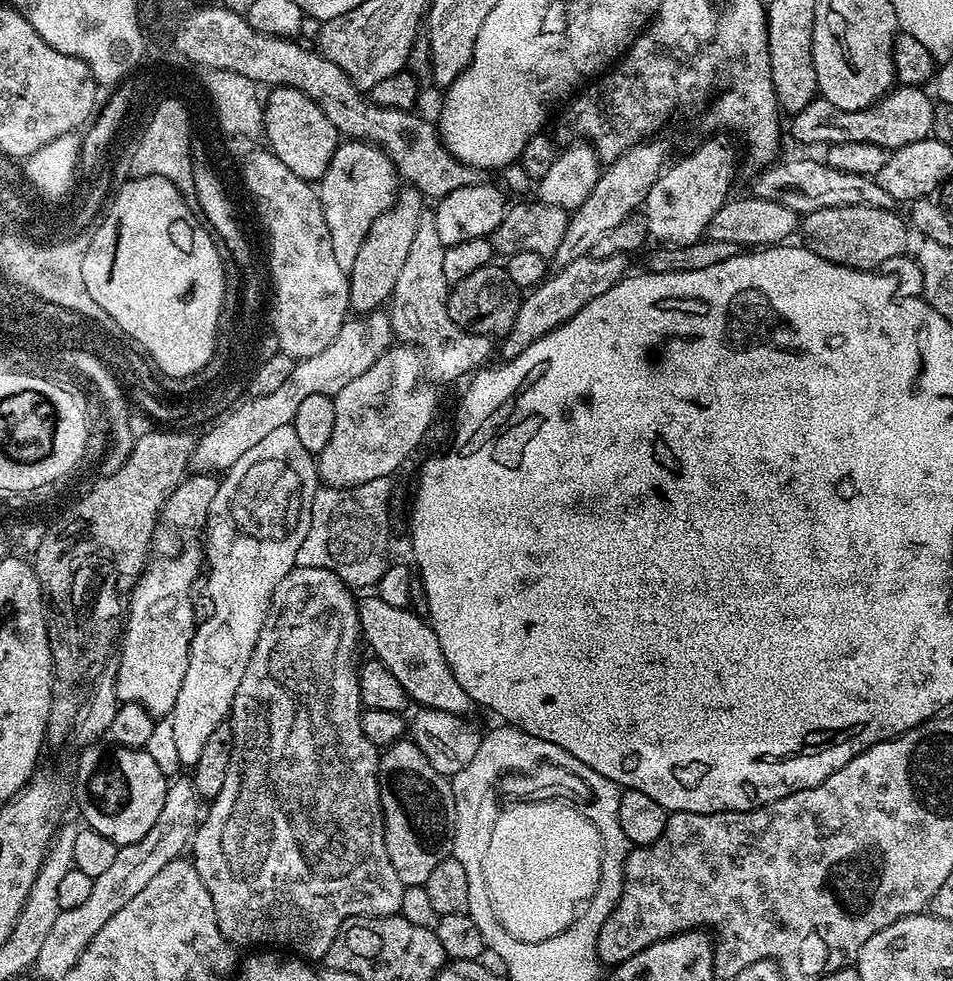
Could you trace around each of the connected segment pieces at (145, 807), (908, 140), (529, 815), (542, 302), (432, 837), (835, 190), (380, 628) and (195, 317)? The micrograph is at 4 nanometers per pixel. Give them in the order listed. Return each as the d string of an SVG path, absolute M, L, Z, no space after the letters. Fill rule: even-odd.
M97 742L83 749L80 761L74 770L74 800L80 803L80 812L84 815L83 823L98 834L110 838L117 846L133 844L138 838L146 838L150 826L158 819L162 811L162 802L166 802L166 790L170 783L169 777L158 768L154 759L145 750L120 747L120 788L88 788L88 772L96 776L96 772L108 772L104 764L108 764L108 756L104 756L107 747Z
M898 86L879 104L858 112L838 110L838 106L830 106L830 102L817 98L795 115L792 136L800 144L824 144L823 146L846 142L868 142L882 146L885 150L910 146L911 143L922 142L932 136L936 104L926 92L923 87Z
M559 803L512 806L501 809L497 816L481 853L484 891L490 895L491 908L500 925L520 941L537 944L556 937L573 923L579 910L599 891L604 853L601 834L581 809Z
M589 254L567 263L566 266L545 277L538 287L531 289L523 297L514 326L499 343L498 354L500 352L500 358L503 361L513 360L539 338L553 332L558 326L564 325L574 314L578 314L582 307L586 306L586 303L592 302L594 298L598 298L598 295L604 294L618 281L623 280L628 272L626 263L628 260L625 256L594 259Z
M411 739L400 740L397 744L391 744L390 747L380 752L380 814L384 817L384 841L386 842L386 854L390 854L390 866L394 866L394 871L398 873L398 878L405 886L422 886L426 882L426 878L430 878L434 866L438 866L438 862L452 856L452 842L457 839L458 825L454 814L454 794L449 777L434 770L434 766L430 766L426 754L422 754L420 747L412 743Z
M788 160L785 164L773 163L759 173L752 184L755 199L789 208L797 214L822 212L830 208L882 208L891 209L894 202L878 181L870 176L850 174L831 168L826 162L816 160Z
M368 595L358 604L359 635L372 647L371 655L402 682L402 690L406 690L409 701L420 708L442 710L455 716L473 711L472 699L458 686L458 678L454 678L446 654L442 654L442 646L438 646L438 634L434 634L427 619L413 614L411 607L399 609L382 602L378 595Z
M138 177L136 179L125 179L119 191L111 197L107 212L106 222L102 222L97 233L90 239L89 249L86 250L85 258L82 259L81 270L82 280L86 284L86 290L90 297L102 306L115 321L124 324L128 332L132 332L135 340L141 340L142 346L150 349L150 355L156 356L158 363L170 372L192 372L200 364L209 358L209 328L214 322L214 306L216 305L216 290L220 284L220 271L226 264L220 260L221 249L211 241L212 232L200 224L201 217L195 216L190 210L190 206L183 200L182 194L176 188L173 181L168 181L164 177Z

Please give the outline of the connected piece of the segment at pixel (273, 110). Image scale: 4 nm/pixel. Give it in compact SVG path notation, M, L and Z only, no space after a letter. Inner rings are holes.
M273 87L268 101L263 101L263 135L268 138L267 147L289 170L294 170L298 178L309 182L318 182L326 174L326 166L330 166L330 158L334 158L336 145L342 137L334 126L330 126L330 118L322 114L322 110L306 94L293 88Z

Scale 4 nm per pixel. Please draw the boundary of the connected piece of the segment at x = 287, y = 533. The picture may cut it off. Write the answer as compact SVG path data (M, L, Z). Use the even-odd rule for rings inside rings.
M291 424L278 426L278 430L266 434L266 438L262 438L254 450L246 450L246 454L234 462L232 469L223 473L218 493L224 496L224 500L220 500L220 504L210 502L206 521L209 548L209 552L206 552L206 587L208 596L214 602L214 614L199 621L196 631L192 633L186 678L182 678L182 690L178 690L178 698L170 713L181 765L195 766L206 746L206 738L217 729L219 723L229 719L234 694L250 666L254 646L264 625L268 623L272 596L276 593L278 582L282 582L282 578L286 578L286 574L296 567L298 546L302 546L302 538L306 538L306 530L310 530L312 507L304 504L304 500L308 500L308 496L316 497L317 491L317 461L302 446ZM232 480L236 480L236 488L228 488ZM240 528L260 528L260 532L280 532L280 536L244 536ZM244 540L248 540L248 544L252 544L252 540L260 540L260 544L284 544L284 548L244 548Z

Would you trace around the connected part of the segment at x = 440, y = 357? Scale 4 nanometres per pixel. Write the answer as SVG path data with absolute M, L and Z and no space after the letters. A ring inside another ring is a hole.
M431 215L421 216L418 231L414 233L414 243L406 254L406 262L398 274L398 282L394 282L392 298L386 308L393 337L419 351L427 379L432 382L456 380L464 375L467 377L475 373L487 361L484 359L494 352L493 337L464 332L450 318L450 285L442 274L444 250L444 244L438 242L438 230L434 227Z

